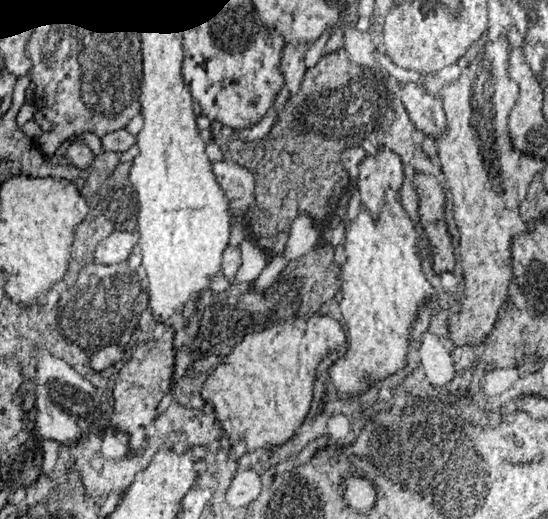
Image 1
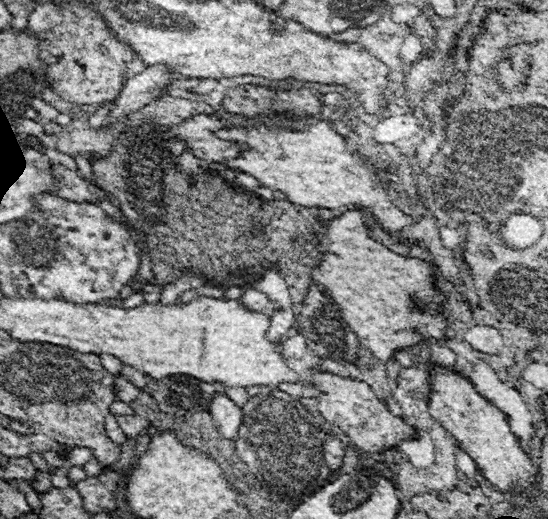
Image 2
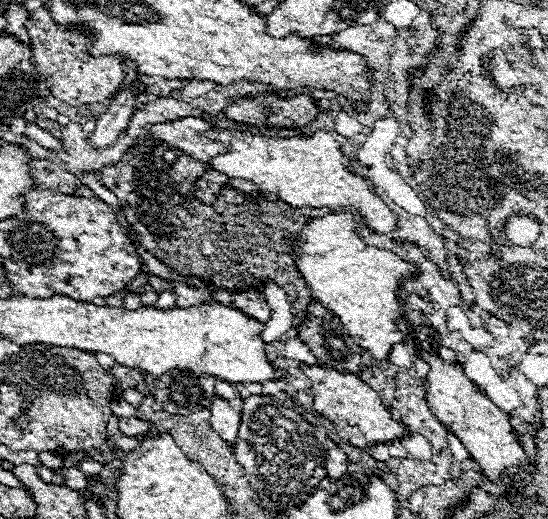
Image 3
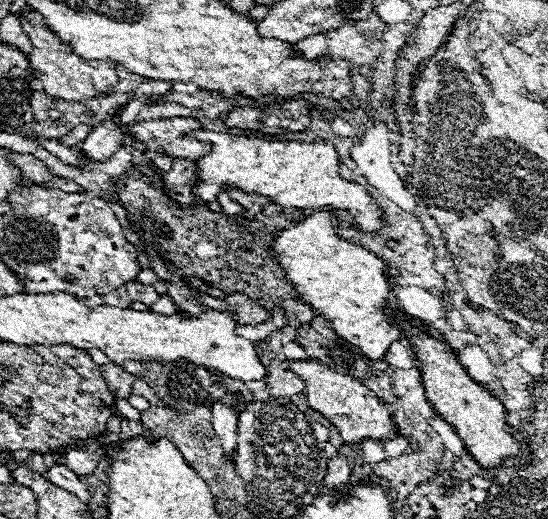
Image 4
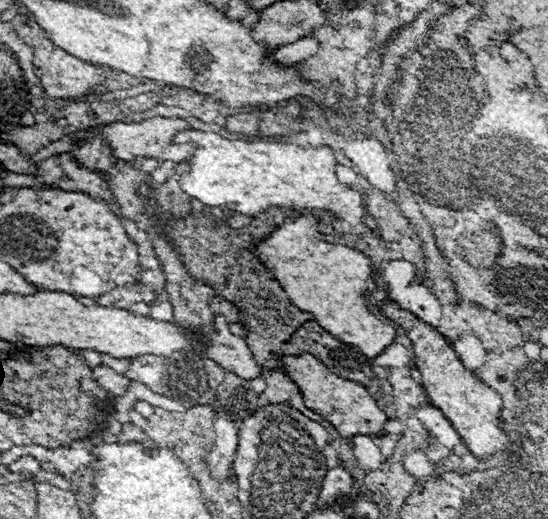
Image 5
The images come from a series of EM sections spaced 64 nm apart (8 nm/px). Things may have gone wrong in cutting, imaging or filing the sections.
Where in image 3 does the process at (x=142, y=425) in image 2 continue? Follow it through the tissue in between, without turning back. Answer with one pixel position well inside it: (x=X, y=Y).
(x=129, y=426)

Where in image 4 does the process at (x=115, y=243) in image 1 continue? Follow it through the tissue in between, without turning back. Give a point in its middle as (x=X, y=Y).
(x=224, y=420)

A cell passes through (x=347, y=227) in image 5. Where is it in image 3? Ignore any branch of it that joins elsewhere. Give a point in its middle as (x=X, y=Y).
(x=307, y=172)

